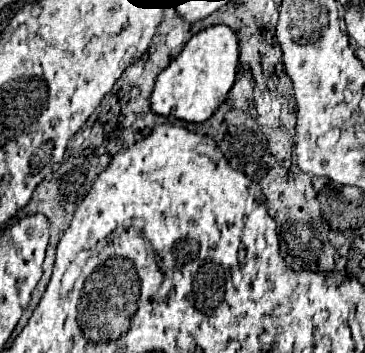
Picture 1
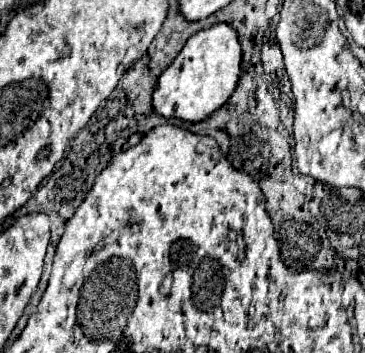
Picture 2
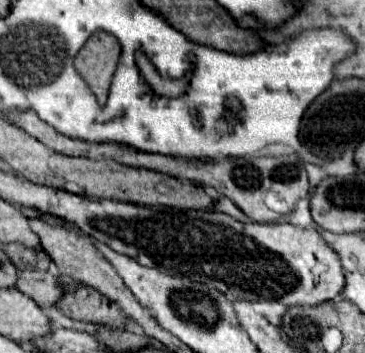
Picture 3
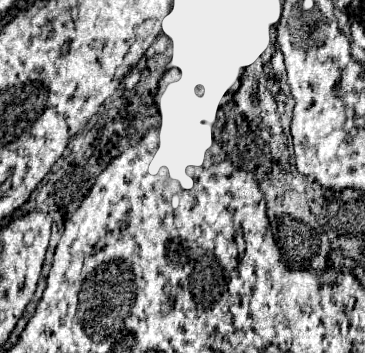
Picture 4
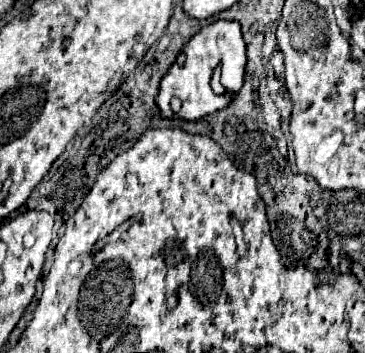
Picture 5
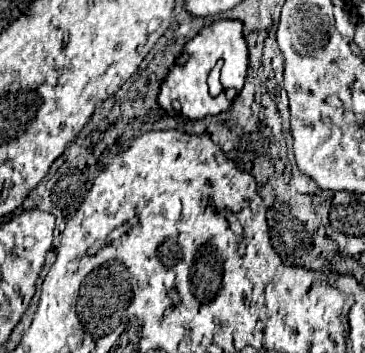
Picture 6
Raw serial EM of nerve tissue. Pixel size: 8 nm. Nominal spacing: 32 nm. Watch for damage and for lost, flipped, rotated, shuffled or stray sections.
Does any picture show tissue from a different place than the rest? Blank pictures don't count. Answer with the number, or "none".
3

